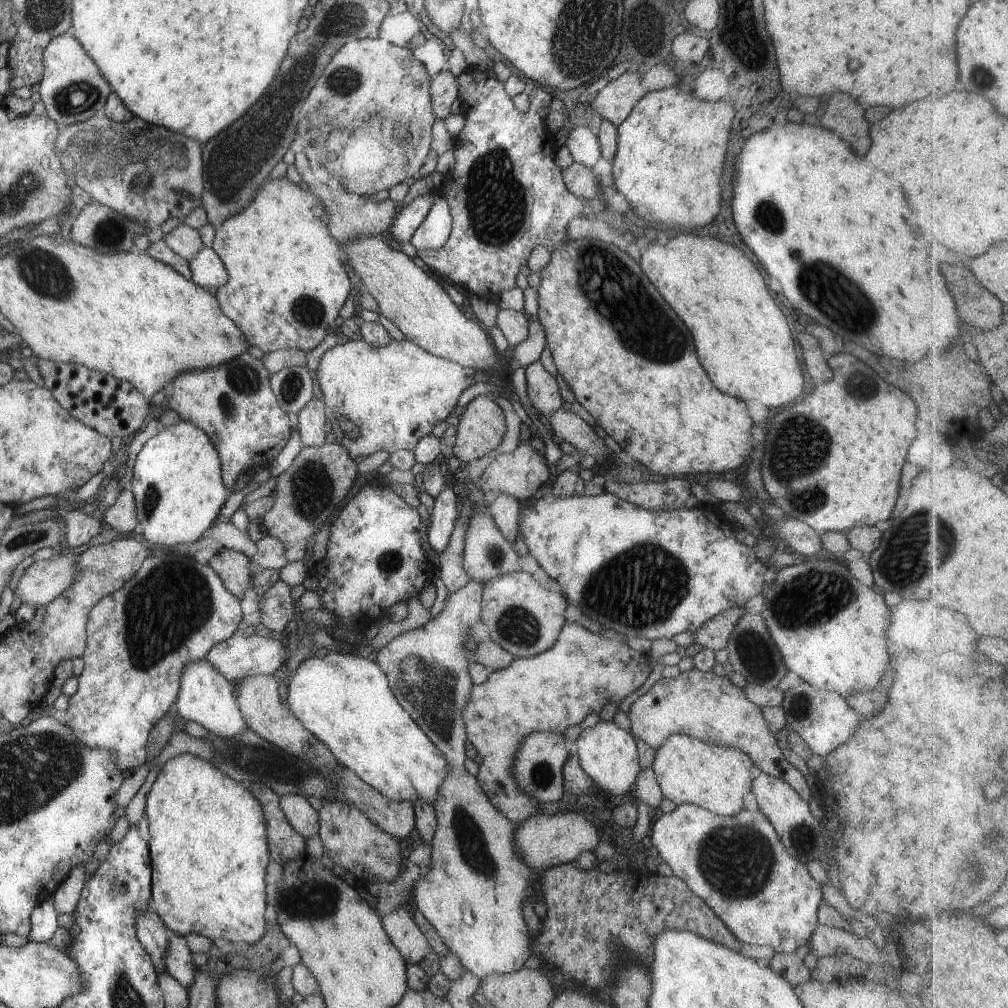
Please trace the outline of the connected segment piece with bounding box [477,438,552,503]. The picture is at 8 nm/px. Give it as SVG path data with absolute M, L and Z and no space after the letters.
M529 438L510 453L495 455L494 461L481 474L477 485L484 492L494 492L494 494L504 493L508 496L517 498L520 503L531 499L538 489L551 479L549 465L543 456L537 450L532 449L529 444Z

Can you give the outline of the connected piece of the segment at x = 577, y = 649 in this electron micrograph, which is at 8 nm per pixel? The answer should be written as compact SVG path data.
M566 621L565 625L562 627L560 631L559 637L557 638L556 644L551 646L547 651L543 653L537 654L536 656L530 658L515 658L508 667L504 669L500 669L499 671L492 671L489 674L489 677L486 679L486 682L483 682L479 685L474 685L471 690L470 700L468 704L465 706L463 710L463 719L465 722L465 727L467 730L467 739L472 742L472 744L476 747L476 750L480 756L482 756L482 763L479 764L480 772L478 772L477 781L480 783L482 790L486 793L486 796L489 798L489 801L504 815L508 820L511 820L516 826L524 822L528 817L532 815L538 815L540 813L540 802L538 802L535 798L532 798L526 791L523 791L515 781L513 777L513 772L511 768L513 767L513 762L515 761L515 756L517 755L519 746L524 742L524 739L531 732L538 731L546 731L551 733L563 733L570 726L574 726L574 724L580 724L588 714L592 714L592 712L596 712L601 715L602 710L605 704L608 704L610 700L614 703L620 704L620 702L628 696L628 694L632 694L635 690L638 690L646 682L648 676L650 676L650 672L652 672L652 667L650 667L649 656L642 653L641 651L637 651L636 649L632 649L627 644L622 644L620 640L616 638L614 635L599 635L592 633L590 630L580 626L576 622Z

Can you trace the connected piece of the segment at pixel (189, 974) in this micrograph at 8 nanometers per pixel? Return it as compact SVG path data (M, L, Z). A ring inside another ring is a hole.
M172 932L169 933L169 945L164 964L167 973L188 990L197 968L193 959L193 953L183 936Z

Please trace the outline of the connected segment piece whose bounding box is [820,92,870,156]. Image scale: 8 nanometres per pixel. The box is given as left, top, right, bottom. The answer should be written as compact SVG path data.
M844 92L831 94L827 103L826 110L820 118L820 125L830 130L834 128L836 132L844 132L848 128L848 142L860 156L866 156L870 148L870 124L864 118L866 107L858 104L850 94Z

